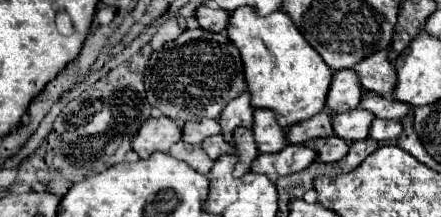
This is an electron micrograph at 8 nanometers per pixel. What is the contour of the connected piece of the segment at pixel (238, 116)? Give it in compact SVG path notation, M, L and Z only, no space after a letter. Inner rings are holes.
M245 91L241 97L233 99L221 113L219 123L223 127L223 137L225 141L233 141L233 131L243 125L251 127L253 125L253 105L251 105L251 93Z

